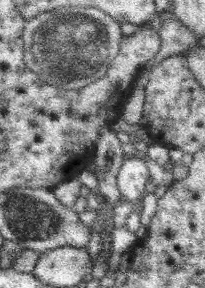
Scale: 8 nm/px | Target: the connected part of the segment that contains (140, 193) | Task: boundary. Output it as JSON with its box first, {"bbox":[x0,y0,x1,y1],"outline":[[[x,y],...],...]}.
{"bbox":[117,156,149,208],"outline":[[[136,156],[124,160],[117,175],[117,184],[122,198],[133,203],[136,208],[141,208],[142,199],[149,191],[146,160],[138,159]]]}

